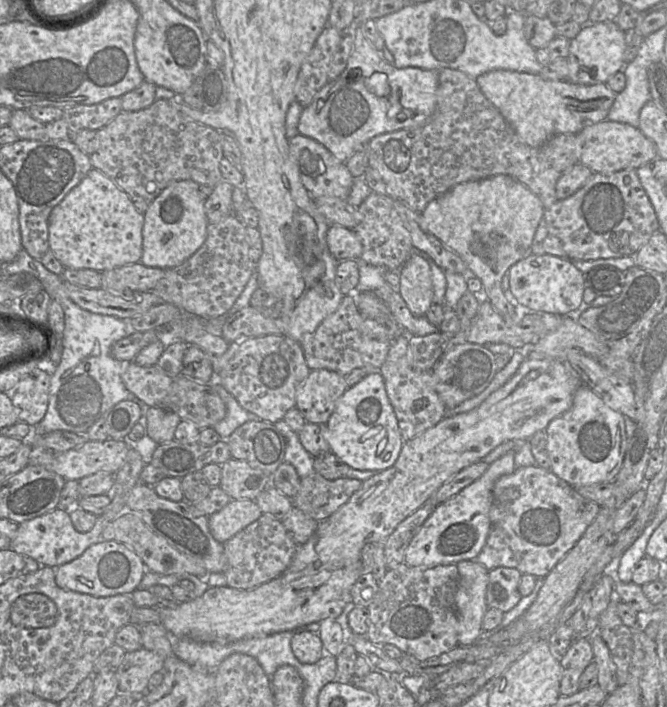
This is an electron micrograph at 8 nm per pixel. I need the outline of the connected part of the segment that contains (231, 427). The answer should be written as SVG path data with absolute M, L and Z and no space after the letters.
M217 379L210 384L227 408L225 417L213 426L220 439L227 440L238 427L248 421L263 421L257 415L242 408L233 395L218 383Z

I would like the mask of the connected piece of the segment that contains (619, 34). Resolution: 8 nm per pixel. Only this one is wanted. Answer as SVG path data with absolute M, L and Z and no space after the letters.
M615 21L589 23L582 26L579 34L570 40L570 53L566 58L569 64L569 74L565 81L581 85L607 83L613 75L623 71L628 34Z

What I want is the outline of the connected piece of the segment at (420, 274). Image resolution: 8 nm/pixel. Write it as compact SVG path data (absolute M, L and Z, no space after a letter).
M412 252L400 267L398 292L415 316L424 316L433 304L431 268L419 252Z

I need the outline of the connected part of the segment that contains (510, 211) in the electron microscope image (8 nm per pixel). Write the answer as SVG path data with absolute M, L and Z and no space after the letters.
M498 174L457 184L429 202L421 213L421 218L431 234L459 255L467 265L469 274L481 280L483 285L481 300L487 299L507 324L515 324L521 320L521 312L505 297L502 279L512 265L531 253L533 238L544 211L540 199L524 184L509 175Z

